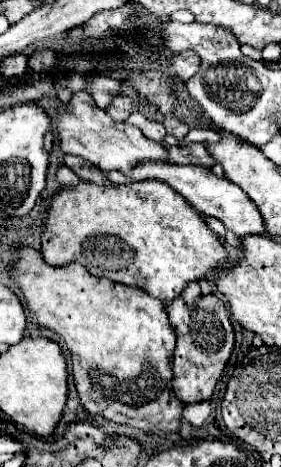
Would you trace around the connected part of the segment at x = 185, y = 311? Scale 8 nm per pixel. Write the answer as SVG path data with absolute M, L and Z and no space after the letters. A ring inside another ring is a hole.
M210 294L200 296L200 300L190 308L184 304L182 296L172 300L168 304L168 316L176 332L174 378L172 378L174 394L186 404L208 400L234 350L234 328L230 322L230 314L224 302L216 294Z

